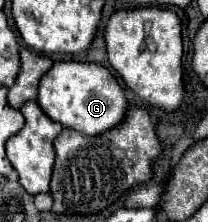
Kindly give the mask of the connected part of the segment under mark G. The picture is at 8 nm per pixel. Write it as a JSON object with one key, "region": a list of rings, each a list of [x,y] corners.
{"region":[[[54,62],[40,82],[38,104],[54,122],[86,136],[98,136],[120,126],[128,112],[128,100],[116,78],[108,68],[94,62]]]}

